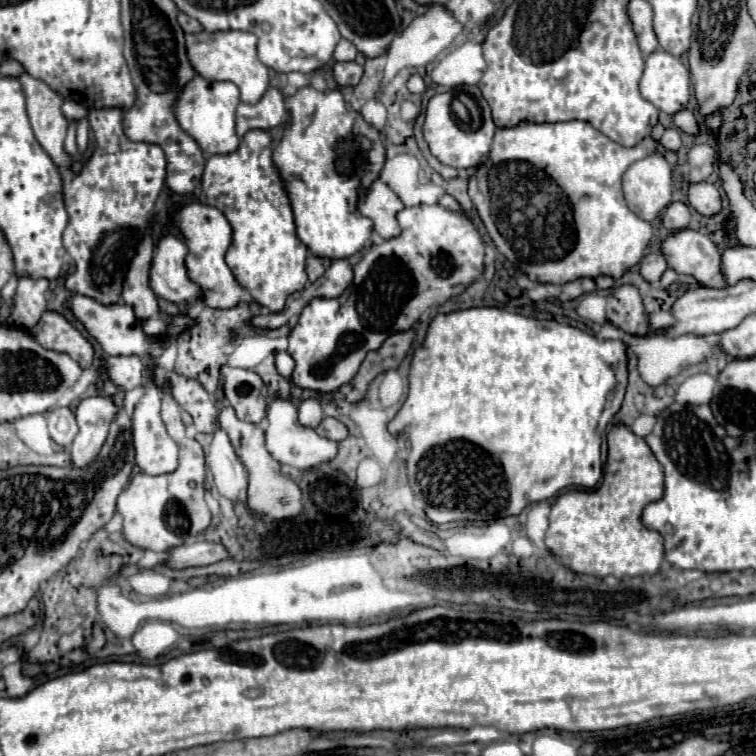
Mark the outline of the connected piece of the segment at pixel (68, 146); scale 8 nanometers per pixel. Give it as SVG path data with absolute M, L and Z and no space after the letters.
M71 122L69 124L67 136L64 143L65 150L71 155L75 155L77 153L77 143L76 143L77 124L78 124L77 122Z

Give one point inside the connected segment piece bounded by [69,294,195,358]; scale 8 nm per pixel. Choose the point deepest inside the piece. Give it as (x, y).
(115, 327)

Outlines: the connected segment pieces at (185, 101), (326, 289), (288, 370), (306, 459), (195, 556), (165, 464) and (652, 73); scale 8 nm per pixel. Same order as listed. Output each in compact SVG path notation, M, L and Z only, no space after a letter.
M195 76L185 88L179 92L175 100L175 118L179 126L205 150L211 154L227 154L239 146L239 138L235 134L235 108L239 104L239 88L231 82L207 82L201 76Z
M333 260L331 266L321 276L321 298L335 298L345 292L345 288L351 284L351 262L347 260Z
M277 352L275 354L275 366L277 366L277 372L285 378L289 378L293 374L293 368L295 368L295 360L287 354L287 352Z
M269 398L267 402L267 430L265 430L265 442L267 442L267 450L269 454L281 462L281 464L289 464L295 466L299 470L307 470L313 468L315 464L327 462L337 454L337 444L317 436L317 432L313 428L305 428L303 424L299 424L297 420L297 406L287 400L287 398Z
M197 540L193 544L181 544L181 546L167 550L165 564L169 568L183 570L189 566L209 566L209 564L225 560L225 558L227 558L227 552L223 546L205 542L205 540Z
M149 382L145 398L139 400L131 416L131 438L133 438L133 448L135 448L135 464L139 466L141 472L151 474L151 476L167 474L177 468L177 444L169 438L161 422L159 408L161 408L161 390L153 382Z
M655 50L645 58L645 72L639 82L641 96L661 112L673 116L689 100L689 68L673 54Z

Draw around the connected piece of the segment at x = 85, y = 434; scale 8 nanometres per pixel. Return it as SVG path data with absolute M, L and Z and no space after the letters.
M113 394L91 396L77 406L75 416L77 416L79 434L71 444L71 458L73 458L71 466L85 468L87 464L91 464L91 460L95 460L103 442L107 440L109 426L117 418L117 412L119 406Z

